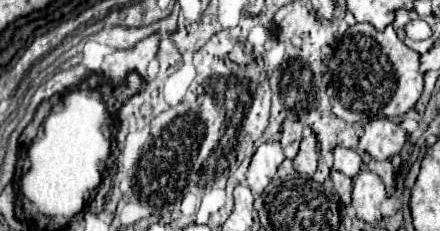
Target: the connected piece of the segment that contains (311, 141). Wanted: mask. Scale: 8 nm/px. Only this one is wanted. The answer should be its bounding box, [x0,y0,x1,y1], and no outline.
[292,126,318,176]

